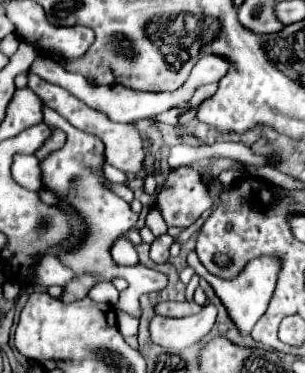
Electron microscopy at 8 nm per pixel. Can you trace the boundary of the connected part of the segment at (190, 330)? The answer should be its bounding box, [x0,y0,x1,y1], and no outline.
[148,303,218,349]

